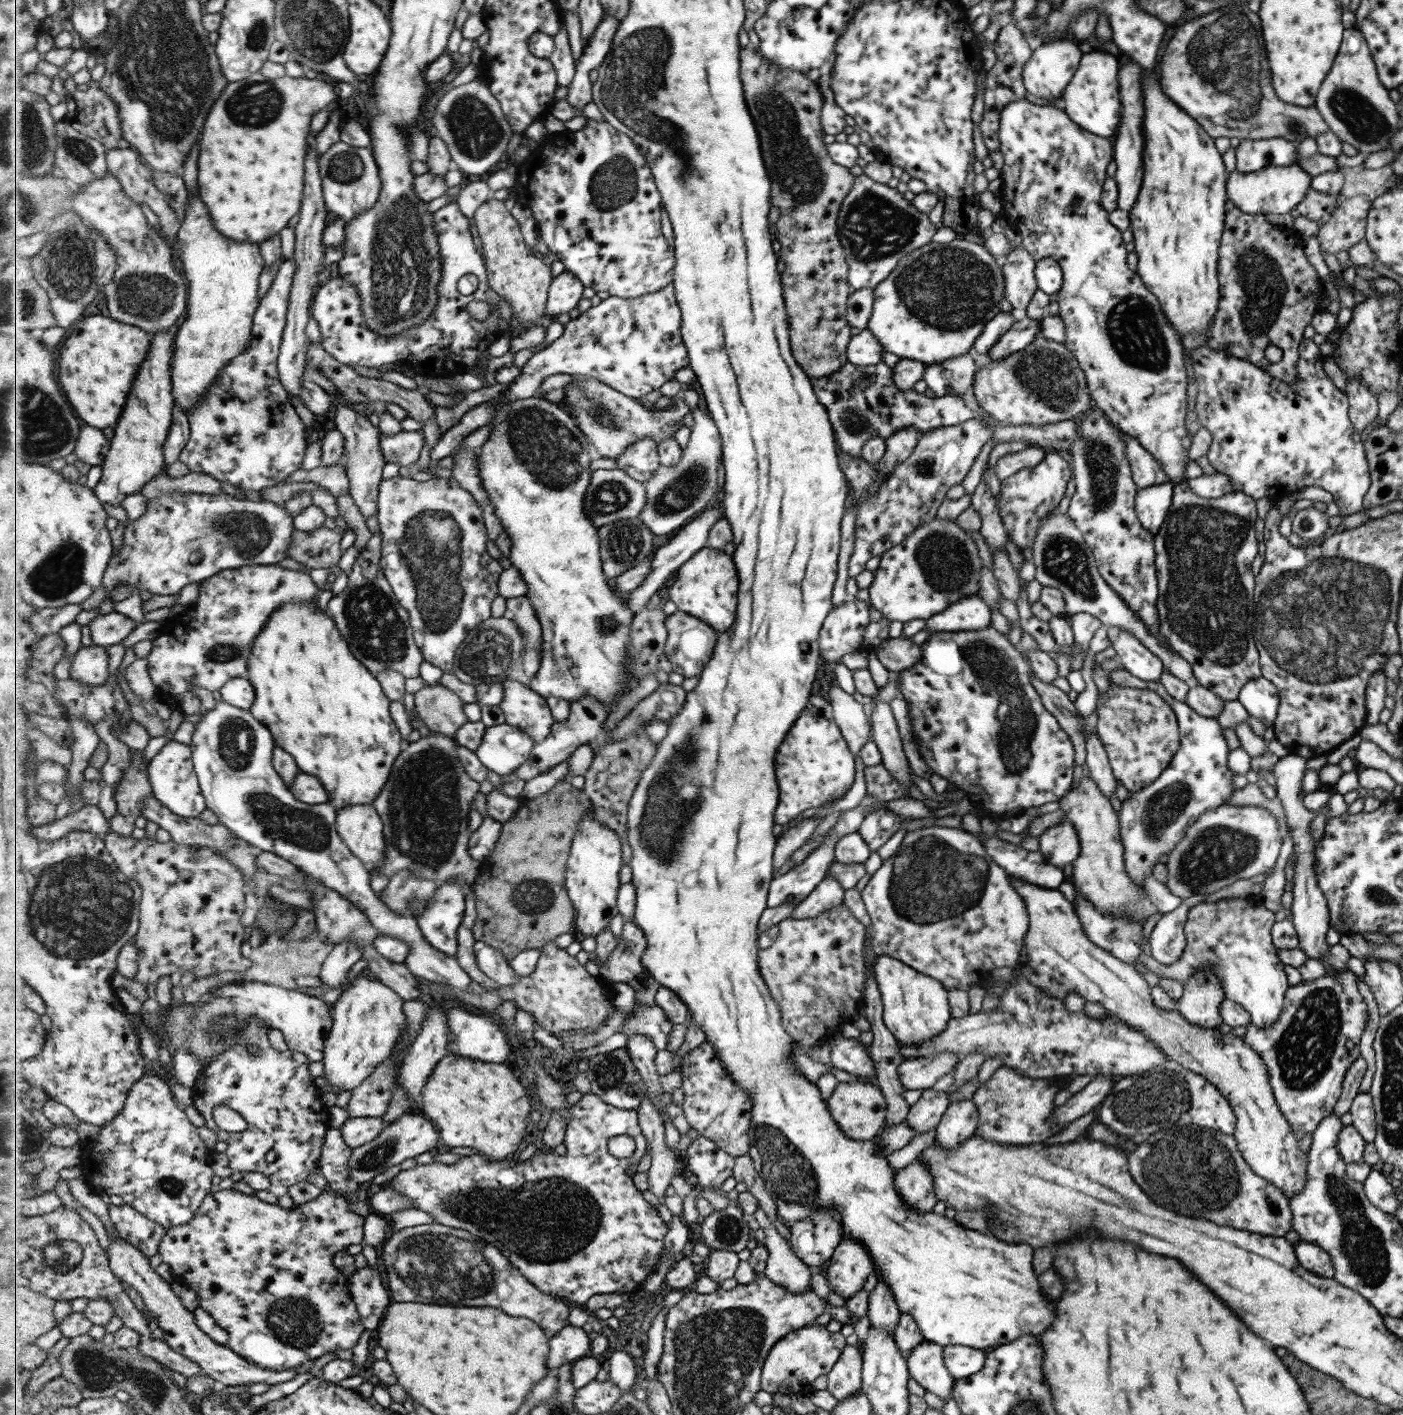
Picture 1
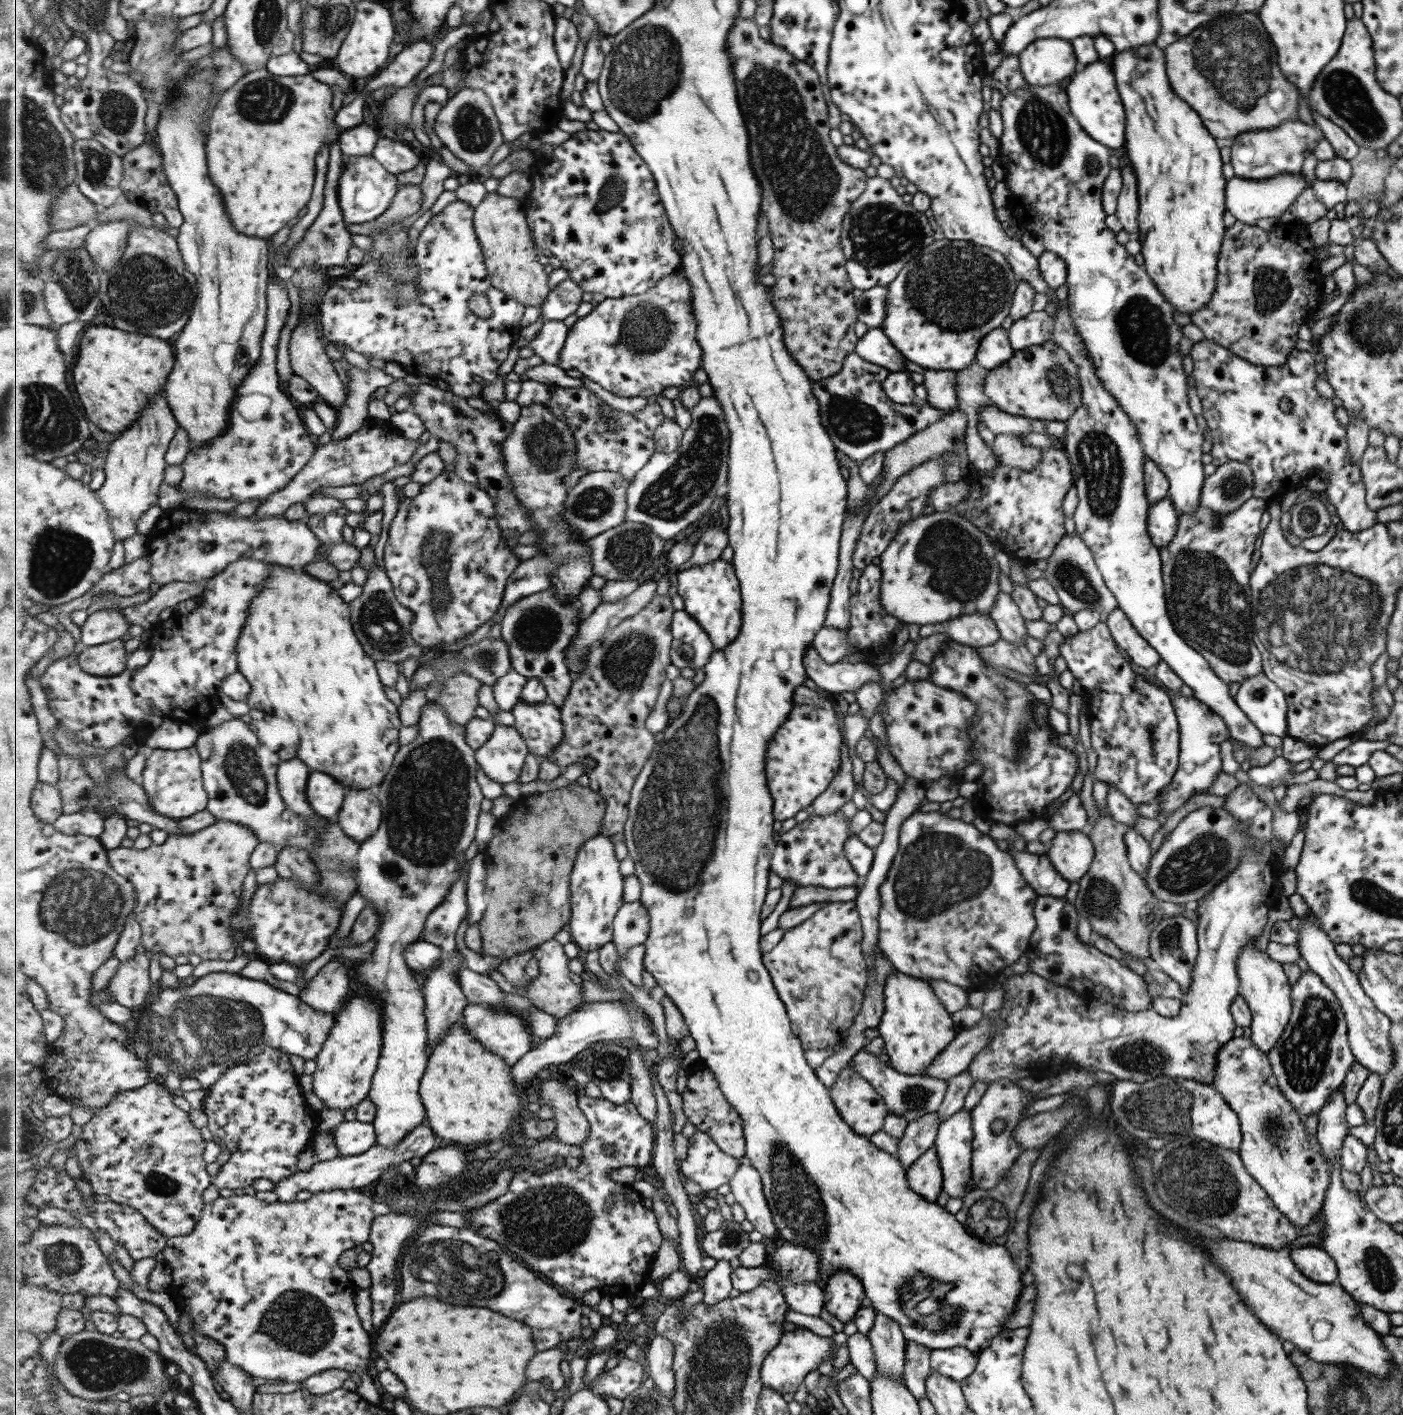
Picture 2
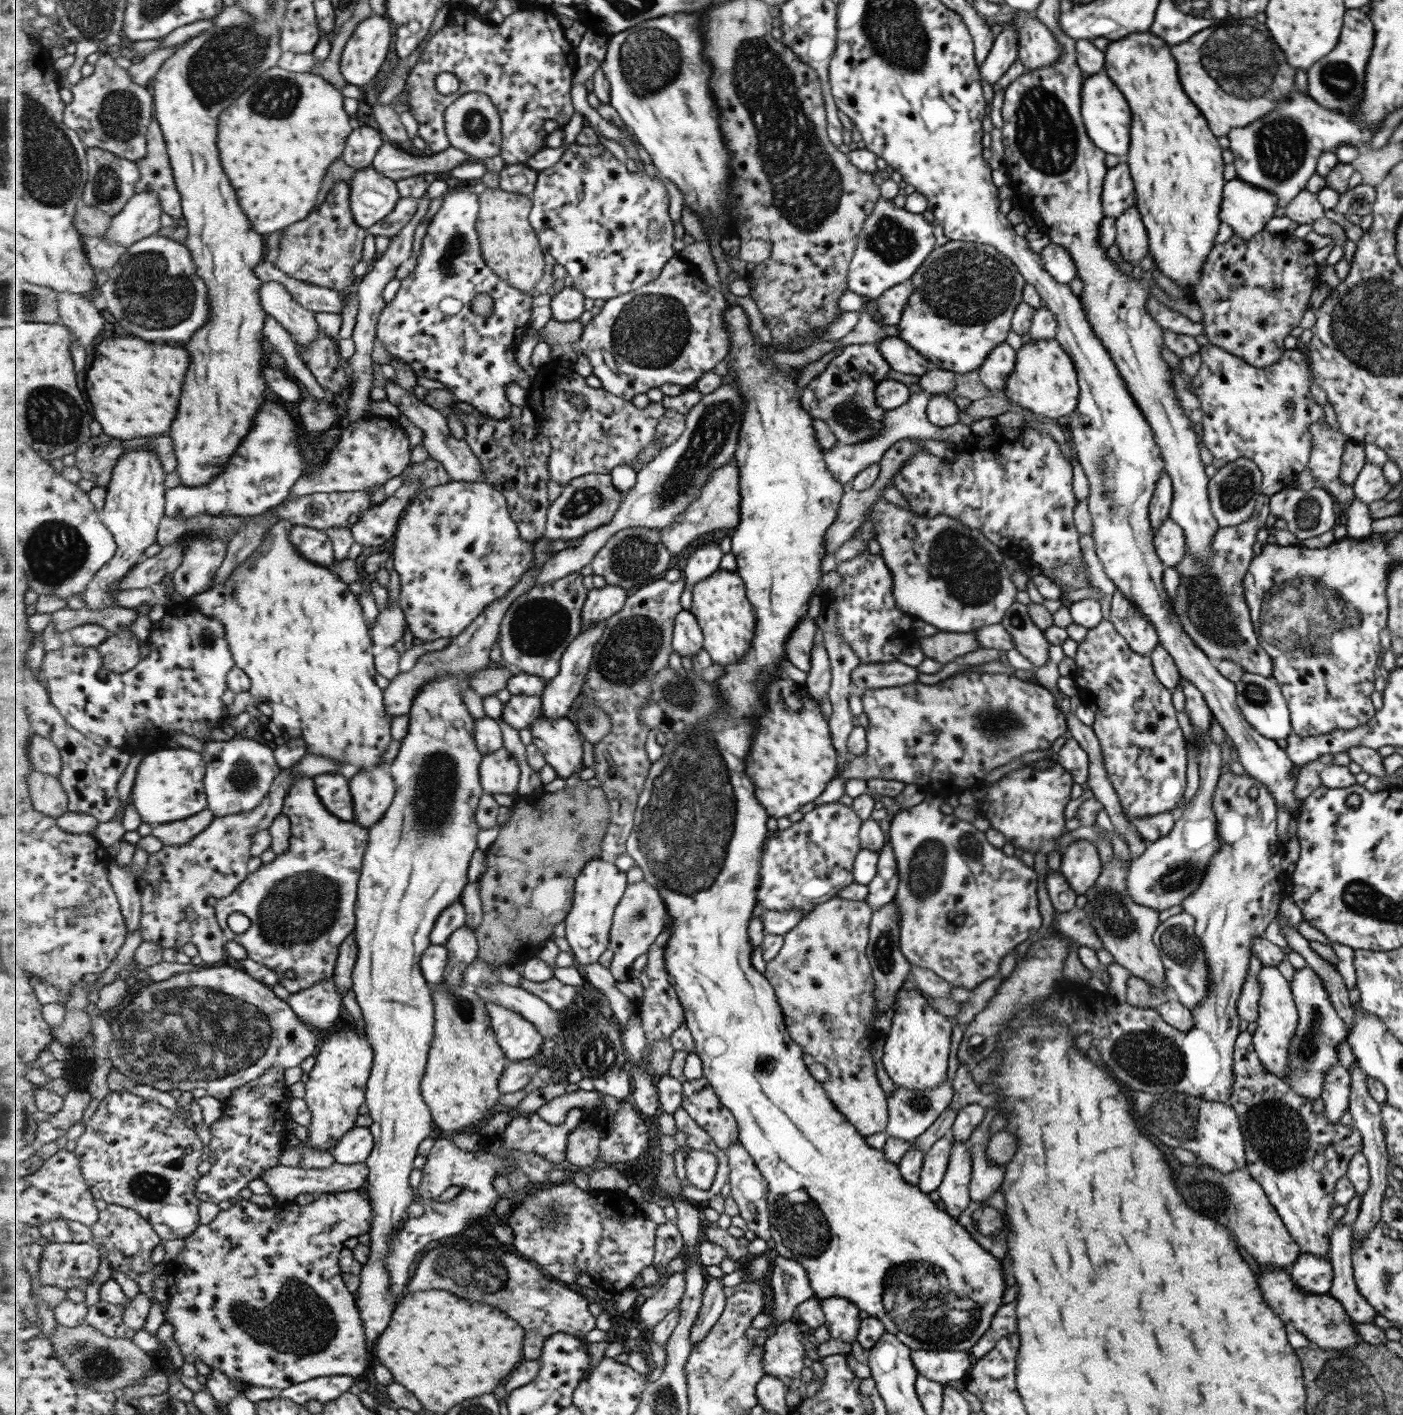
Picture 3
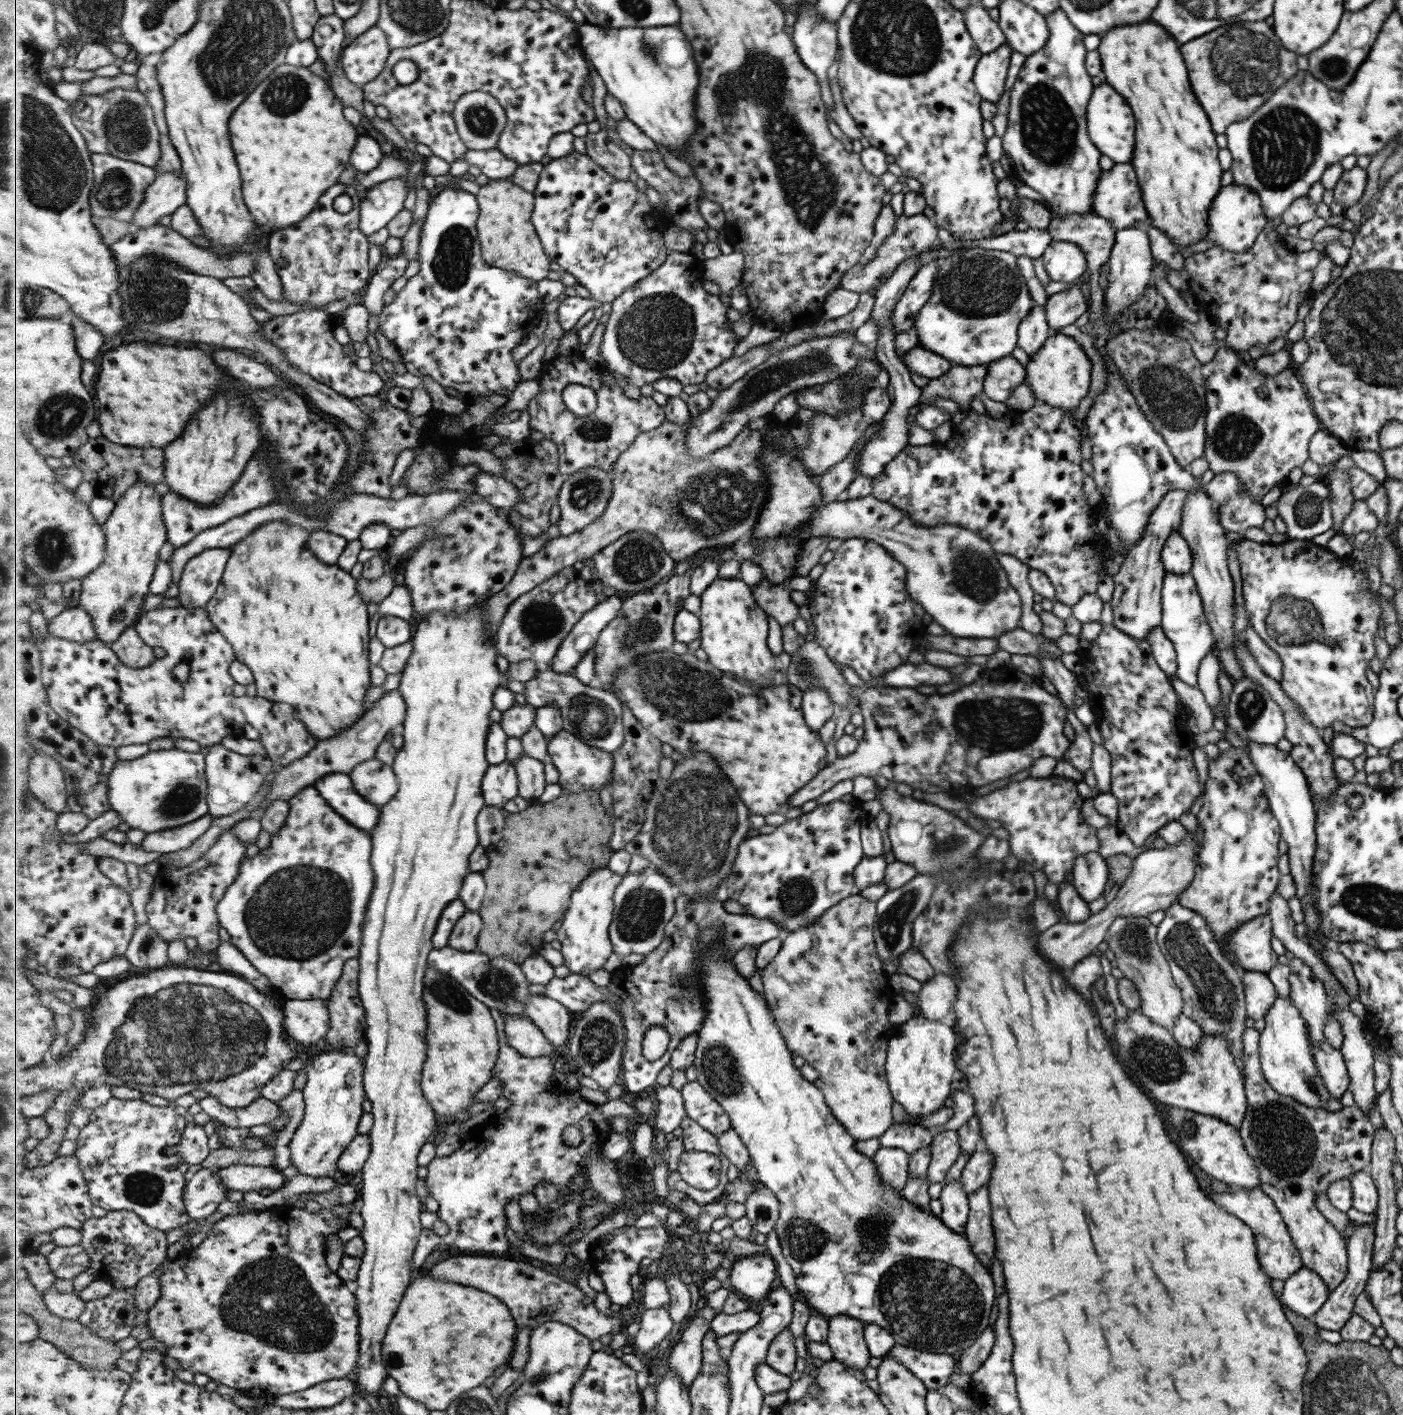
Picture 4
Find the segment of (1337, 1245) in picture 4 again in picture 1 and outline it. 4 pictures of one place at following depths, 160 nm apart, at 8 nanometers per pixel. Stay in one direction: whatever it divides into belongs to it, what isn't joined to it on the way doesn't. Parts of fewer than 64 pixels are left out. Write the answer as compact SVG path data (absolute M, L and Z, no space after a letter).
M1010 875L1008 881L1012 884L1013 890L1021 897L1028 918L1023 948L1021 948L1020 958L1016 960L1015 964L1020 977L1040 988L1047 996L1059 1000L1064 999L1066 994L1075 992L1087 1002L1099 1002L1106 1010L1106 1014L1116 1016L1129 1028L1139 1030L1148 1040L1152 1040L1168 1060L1175 1061L1183 1068L1208 1080L1223 1095L1234 1112L1236 1121L1232 1135L1237 1150L1241 1153L1241 1158L1249 1165L1249 1168L1261 1179L1267 1180L1269 1184L1277 1188L1285 1200L1291 1200L1301 1193L1301 1188L1305 1188L1305 1182L1307 1182L1307 1150L1301 1150L1298 1147L1298 1139L1293 1136L1292 1129L1279 1112L1268 1083L1267 1069L1257 1053L1236 1035L1221 1034L1217 1029L1198 1027L1188 1023L1188 1020L1185 1020L1185 1017L1181 1016L1176 1009L1165 1010L1154 1005L1150 988L1140 972L1135 970L1133 964L1125 964L1089 942L1082 931L1080 920L1074 913L1072 904L1063 897L1060 891L1035 886Z

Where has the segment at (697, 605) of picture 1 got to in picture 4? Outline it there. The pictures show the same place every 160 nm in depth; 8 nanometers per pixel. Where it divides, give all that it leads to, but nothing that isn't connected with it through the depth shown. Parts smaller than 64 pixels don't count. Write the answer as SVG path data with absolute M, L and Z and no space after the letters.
M720 576L703 592L700 598L701 647L707 654L709 661L723 672L731 674L731 676L737 675L751 681L751 686L772 687L774 685L773 676L779 674L777 672L779 663L771 652L769 644L767 644L767 636L769 636L768 612L765 612L757 602L751 586L745 584L740 578L728 579Z

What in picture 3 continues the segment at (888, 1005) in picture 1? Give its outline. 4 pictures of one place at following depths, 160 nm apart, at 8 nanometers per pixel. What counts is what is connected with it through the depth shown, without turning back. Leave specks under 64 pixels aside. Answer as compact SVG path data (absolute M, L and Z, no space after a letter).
M899 988L892 1006L889 1031L884 1036L881 1064L897 1087L906 1091L925 1092L943 1083L947 1072L947 1056L953 1021L937 1013L918 991Z

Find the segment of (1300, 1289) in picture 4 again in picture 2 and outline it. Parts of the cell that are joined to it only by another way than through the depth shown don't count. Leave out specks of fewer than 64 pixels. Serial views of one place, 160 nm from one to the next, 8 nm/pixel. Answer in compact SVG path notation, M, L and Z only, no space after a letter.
M1319 1246L1295 1248L1289 1256L1295 1268L1309 1280L1327 1284L1336 1282L1336 1264Z

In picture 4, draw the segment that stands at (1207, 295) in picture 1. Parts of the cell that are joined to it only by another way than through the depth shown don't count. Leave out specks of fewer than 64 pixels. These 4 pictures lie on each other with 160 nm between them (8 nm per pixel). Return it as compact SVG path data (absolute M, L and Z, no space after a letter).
M1151 21L1117 25L1099 37L1096 49L1100 56L1100 71L1105 75L1104 82L1126 100L1134 116L1135 148L1129 163L1133 167L1150 225L1162 231L1177 250L1185 250L1185 247L1197 244L1205 237L1208 210L1220 187L1219 176L1223 170L1217 158L1216 134L1211 130L1207 115L1197 104L1177 41L1160 25Z

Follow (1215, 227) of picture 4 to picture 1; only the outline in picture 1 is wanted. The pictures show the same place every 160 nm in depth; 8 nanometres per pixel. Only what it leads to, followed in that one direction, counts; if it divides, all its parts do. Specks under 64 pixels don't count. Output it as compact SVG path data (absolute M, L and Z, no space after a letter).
M1296 162L1289 166L1265 167L1260 171L1242 173L1237 169L1228 172L1225 183L1226 198L1245 214L1287 214L1293 210L1310 187L1311 176Z

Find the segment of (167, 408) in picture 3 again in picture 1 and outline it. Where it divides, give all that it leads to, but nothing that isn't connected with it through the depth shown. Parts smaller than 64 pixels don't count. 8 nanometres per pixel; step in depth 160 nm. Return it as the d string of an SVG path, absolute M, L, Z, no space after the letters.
M89 315L78 320L62 342L65 344L58 347L58 372L76 413L85 424L101 430L116 425L136 377L141 374L145 360L149 360L151 333L110 315Z

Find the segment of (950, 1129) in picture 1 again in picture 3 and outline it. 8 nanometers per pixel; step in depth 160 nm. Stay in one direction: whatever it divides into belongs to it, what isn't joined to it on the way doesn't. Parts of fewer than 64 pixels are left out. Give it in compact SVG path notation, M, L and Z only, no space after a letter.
M949 1134L947 1139L950 1139L949 1160L936 1191L939 1200L945 1204L945 1214L957 1222L961 1212L969 1206L968 1185L972 1162L966 1142L955 1141Z

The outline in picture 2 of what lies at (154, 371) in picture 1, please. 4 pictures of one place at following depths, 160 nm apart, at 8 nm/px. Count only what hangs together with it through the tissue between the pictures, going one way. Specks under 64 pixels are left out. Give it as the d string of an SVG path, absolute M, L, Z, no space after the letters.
M159 393L145 408L143 418L123 434L113 437L108 450L105 484L97 491L112 521L116 538L123 541L137 534L135 522L152 506L159 506L160 488L165 480L166 455L180 424L166 393Z

